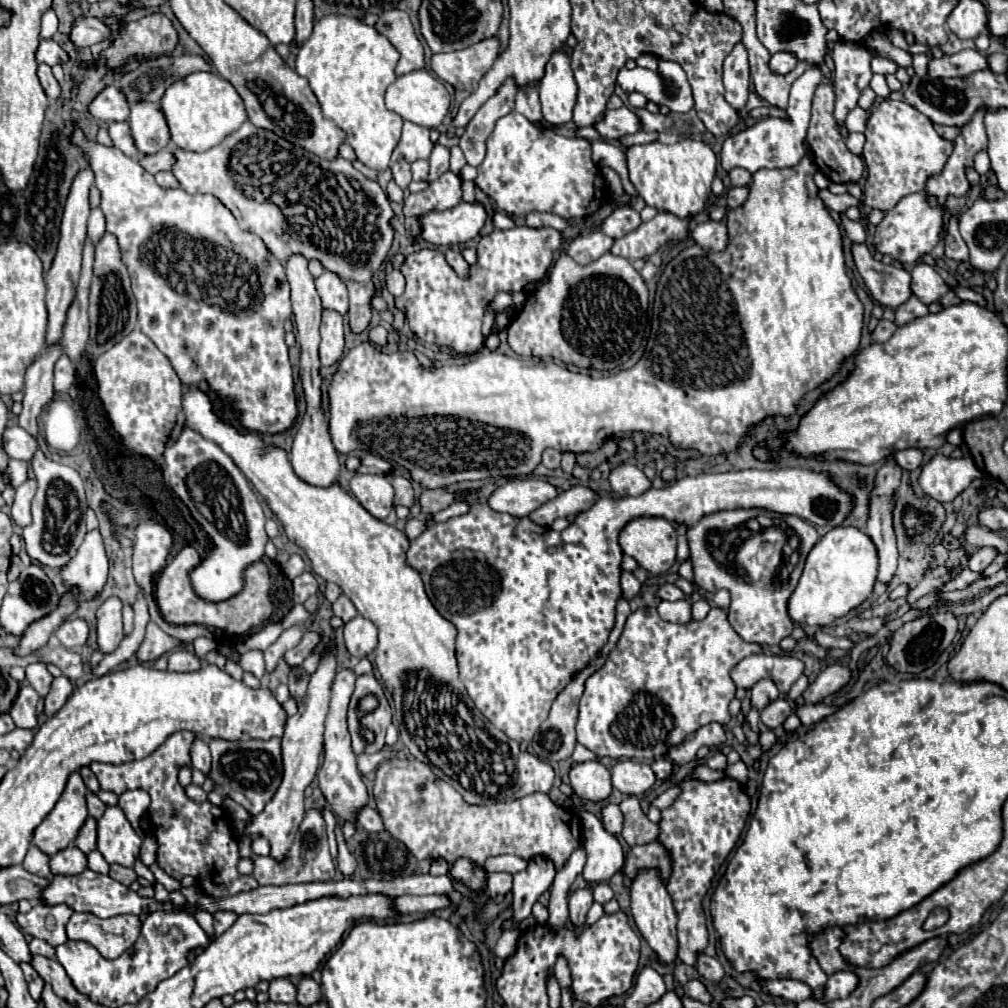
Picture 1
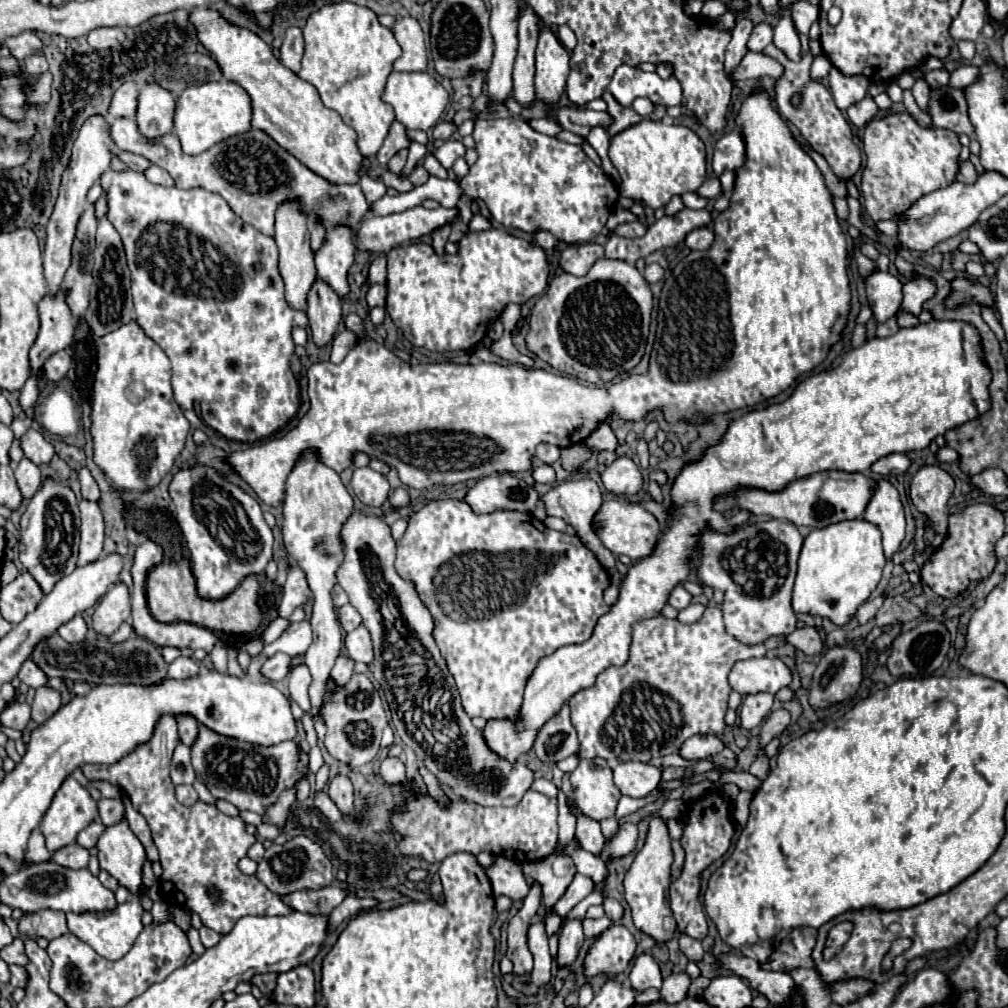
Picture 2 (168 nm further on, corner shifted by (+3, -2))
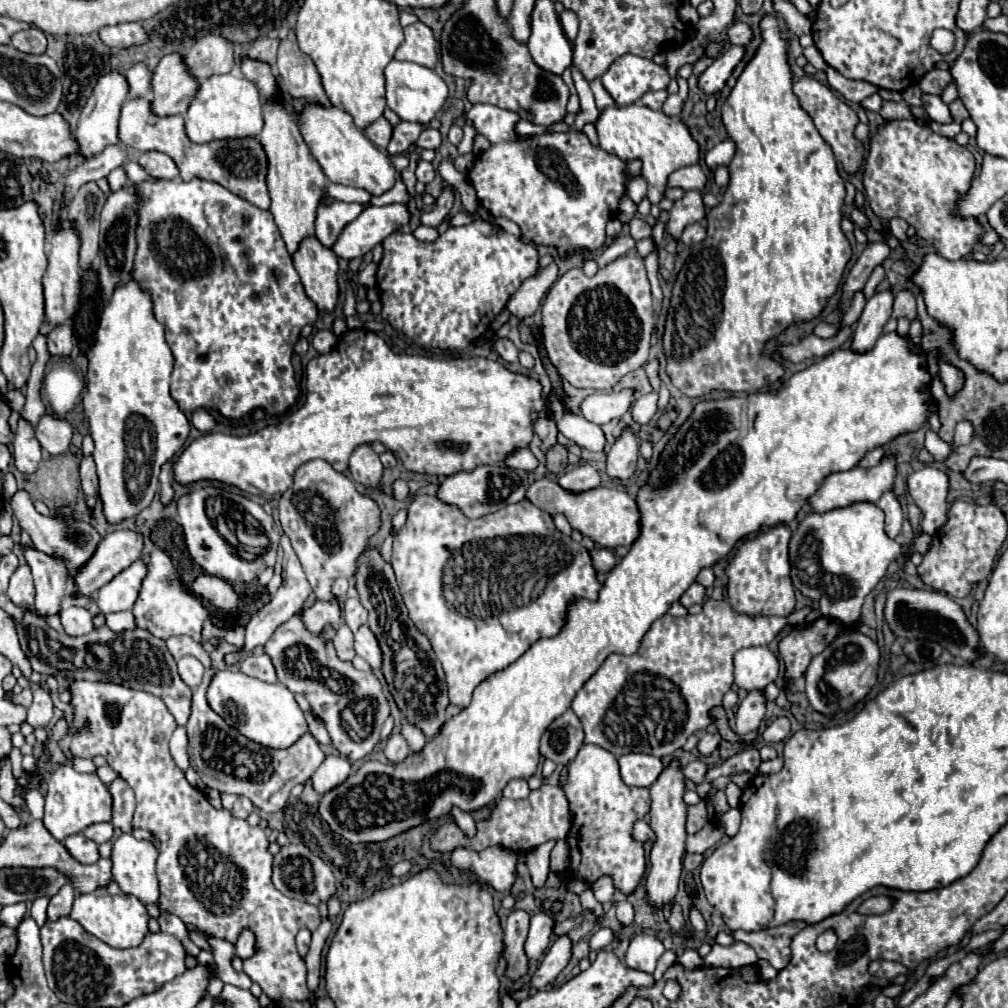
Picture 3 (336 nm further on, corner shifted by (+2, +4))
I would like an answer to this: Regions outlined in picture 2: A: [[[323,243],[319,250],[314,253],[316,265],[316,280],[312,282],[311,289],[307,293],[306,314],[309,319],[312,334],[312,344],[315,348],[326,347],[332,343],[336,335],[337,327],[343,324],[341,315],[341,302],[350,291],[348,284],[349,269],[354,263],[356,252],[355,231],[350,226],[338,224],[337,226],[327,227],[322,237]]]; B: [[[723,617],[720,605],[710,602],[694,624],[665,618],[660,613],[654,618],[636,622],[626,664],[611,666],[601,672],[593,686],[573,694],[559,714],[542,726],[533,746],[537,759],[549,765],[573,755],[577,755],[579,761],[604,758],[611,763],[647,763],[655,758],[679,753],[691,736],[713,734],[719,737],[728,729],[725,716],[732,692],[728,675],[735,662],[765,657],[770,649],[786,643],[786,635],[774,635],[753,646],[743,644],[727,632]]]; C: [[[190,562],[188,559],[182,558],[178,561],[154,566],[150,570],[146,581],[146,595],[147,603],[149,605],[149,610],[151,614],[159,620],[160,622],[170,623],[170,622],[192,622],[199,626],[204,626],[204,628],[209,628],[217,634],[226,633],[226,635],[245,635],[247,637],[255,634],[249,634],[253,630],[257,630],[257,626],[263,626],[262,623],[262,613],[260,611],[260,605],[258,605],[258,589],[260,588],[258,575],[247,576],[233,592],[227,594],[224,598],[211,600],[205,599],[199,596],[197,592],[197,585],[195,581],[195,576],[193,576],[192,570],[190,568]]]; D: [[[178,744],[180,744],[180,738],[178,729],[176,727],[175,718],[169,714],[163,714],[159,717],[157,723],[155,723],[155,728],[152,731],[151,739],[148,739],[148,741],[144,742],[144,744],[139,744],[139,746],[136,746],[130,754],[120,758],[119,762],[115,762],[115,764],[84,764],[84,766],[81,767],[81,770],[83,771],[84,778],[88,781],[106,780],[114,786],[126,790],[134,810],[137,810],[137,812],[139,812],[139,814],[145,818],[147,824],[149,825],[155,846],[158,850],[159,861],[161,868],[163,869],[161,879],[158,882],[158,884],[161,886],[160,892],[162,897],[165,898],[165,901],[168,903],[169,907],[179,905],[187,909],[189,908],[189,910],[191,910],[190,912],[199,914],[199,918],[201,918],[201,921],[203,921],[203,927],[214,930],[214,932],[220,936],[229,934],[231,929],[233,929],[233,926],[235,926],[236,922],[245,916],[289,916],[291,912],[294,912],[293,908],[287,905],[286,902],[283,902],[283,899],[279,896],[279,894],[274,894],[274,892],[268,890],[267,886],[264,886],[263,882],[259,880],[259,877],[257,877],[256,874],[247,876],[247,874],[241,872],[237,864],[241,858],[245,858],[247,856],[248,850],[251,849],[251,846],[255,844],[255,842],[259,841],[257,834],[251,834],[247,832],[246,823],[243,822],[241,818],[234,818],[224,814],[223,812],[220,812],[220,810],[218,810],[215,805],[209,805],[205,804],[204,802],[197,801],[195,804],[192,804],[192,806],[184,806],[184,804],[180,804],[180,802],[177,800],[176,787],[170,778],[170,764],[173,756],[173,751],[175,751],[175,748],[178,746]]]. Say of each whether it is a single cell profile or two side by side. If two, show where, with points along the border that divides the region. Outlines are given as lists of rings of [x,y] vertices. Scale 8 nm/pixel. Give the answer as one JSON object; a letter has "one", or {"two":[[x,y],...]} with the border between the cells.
{"A":{"two":[[317,277],[321,278],[342,297]]},"B":{"two":[[568,703],[569,719],[579,743],[576,754]]},"C":"one","D":"one"}

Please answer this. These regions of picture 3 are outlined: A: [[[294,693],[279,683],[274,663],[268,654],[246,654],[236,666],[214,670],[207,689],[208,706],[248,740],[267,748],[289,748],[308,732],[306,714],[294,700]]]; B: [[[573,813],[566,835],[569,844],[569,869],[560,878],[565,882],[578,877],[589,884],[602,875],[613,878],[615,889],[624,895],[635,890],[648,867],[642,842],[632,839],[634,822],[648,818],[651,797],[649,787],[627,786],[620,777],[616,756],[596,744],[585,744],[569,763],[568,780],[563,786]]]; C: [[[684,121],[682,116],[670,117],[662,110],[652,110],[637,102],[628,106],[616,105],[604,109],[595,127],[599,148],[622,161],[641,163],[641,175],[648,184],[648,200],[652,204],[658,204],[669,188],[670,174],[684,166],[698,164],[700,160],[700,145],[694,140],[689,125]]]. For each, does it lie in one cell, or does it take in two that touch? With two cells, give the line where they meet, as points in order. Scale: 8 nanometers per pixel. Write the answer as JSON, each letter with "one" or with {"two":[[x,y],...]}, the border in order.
{"A":{"two":[[235,666],[247,675],[264,681],[278,683]]},"B":"one","C":"one"}

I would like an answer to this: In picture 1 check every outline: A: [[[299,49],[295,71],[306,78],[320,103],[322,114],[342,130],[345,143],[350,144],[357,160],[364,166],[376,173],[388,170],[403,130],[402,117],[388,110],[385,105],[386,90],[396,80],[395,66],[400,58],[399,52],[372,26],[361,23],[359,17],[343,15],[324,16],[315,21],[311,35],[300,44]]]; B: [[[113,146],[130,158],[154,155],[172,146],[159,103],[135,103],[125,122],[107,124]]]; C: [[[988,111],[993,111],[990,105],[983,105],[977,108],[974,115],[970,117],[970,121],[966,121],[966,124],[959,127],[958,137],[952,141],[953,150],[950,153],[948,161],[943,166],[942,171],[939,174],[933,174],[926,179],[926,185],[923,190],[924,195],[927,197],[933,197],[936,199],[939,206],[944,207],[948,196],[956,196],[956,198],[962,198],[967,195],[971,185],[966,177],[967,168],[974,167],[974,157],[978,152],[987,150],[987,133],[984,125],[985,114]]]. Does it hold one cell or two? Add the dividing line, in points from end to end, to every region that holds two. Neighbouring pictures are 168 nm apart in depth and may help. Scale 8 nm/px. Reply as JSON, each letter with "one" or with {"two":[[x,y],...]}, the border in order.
{"A":"one","B":{"two":[[128,121],[135,148],[140,155]]},"C":"one"}

